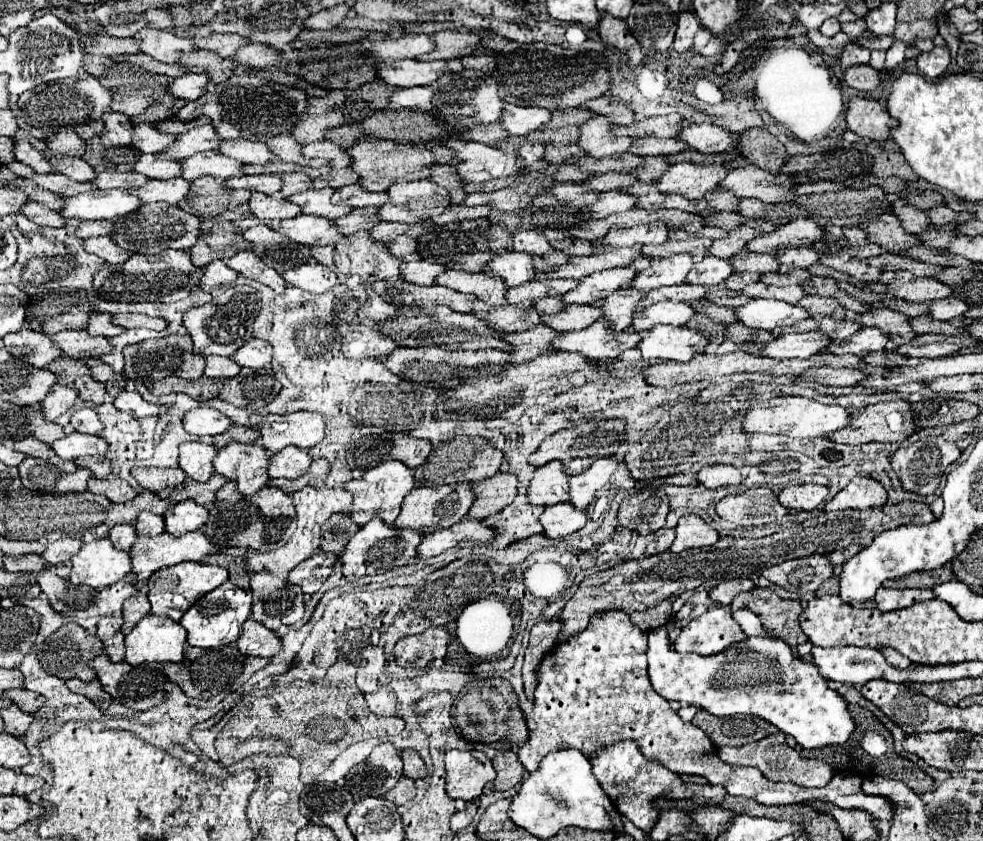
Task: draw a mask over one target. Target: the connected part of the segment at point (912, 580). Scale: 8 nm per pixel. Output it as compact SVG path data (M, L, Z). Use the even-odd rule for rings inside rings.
M948 567L936 569L936 571L918 571L918 573L910 573L902 579L894 579L894 581L884 581L884 587L894 587L894 589L912 589L912 587L922 587L922 589L932 589L938 583L950 581L954 575Z

